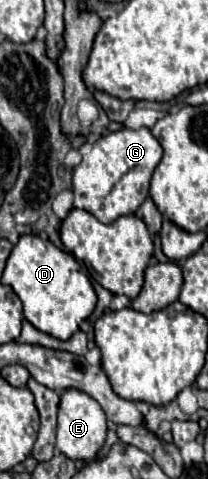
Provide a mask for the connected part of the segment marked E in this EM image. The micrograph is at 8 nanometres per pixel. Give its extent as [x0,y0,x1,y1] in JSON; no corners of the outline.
[56,389,106,461]

